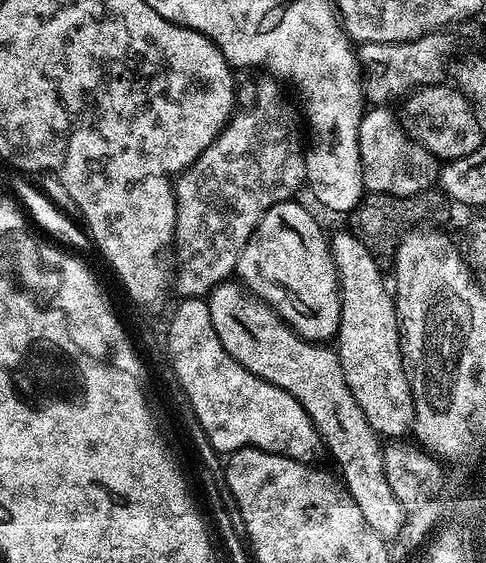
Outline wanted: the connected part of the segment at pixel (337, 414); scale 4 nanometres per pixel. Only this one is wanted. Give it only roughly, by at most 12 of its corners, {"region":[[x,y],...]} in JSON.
{"region":[[216,287],[210,322],[242,366],[293,397],[362,518],[405,515],[339,351],[300,344],[252,292]]}

